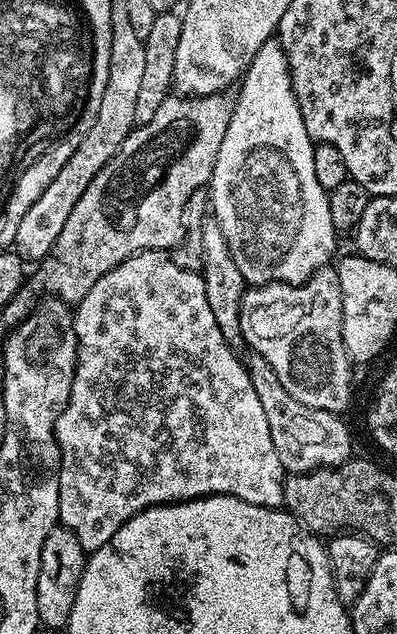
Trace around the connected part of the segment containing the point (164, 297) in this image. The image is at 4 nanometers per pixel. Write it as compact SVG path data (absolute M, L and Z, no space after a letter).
M163 250L138 252L109 270L109 274L97 278L93 282L93 290L89 290L89 294L85 294L85 298L79 301L74 314L75 333L79 339L79 360L75 363L71 397L55 423L55 437L63 455L59 475L59 524L73 530L83 548L106 549L126 520L158 504L198 500L201 496L232 496L253 502L253 506L284 507L285 469L281 458L277 458L277 450L273 450L273 438L269 435L269 421L265 418L261 398L257 398L257 390L253 390L253 382L244 361L235 357L236 349L222 337L217 318L205 294L205 282L198 271L177 266Z

